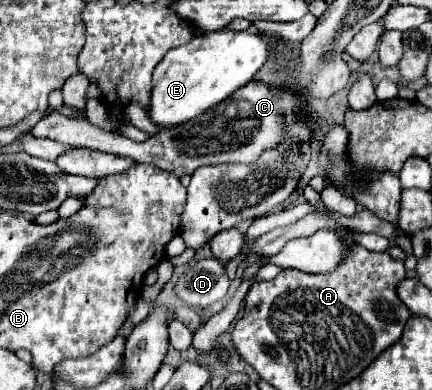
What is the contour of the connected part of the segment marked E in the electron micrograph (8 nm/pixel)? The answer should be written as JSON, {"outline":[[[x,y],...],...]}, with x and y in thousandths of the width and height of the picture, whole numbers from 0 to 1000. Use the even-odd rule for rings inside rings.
{"outline":[[[574,74],[463,85],[435,110],[394,126],[361,167],[338,295],[366,331],[421,321],[477,290],[481,279],[532,249],[546,228],[583,208],[583,197],[620,156],[620,146],[620,100],[597,79]]]}

